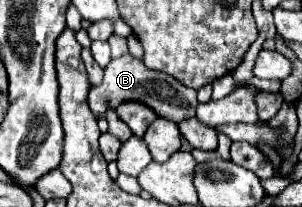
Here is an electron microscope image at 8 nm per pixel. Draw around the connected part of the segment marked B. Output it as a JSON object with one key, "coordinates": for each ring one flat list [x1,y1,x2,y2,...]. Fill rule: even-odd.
{"coordinates":[[125,53,119,59,111,59,111,63,105,67,105,77,99,85,91,85,89,89,89,107,91,113,101,119,107,109,117,109,125,101,139,101,151,107,159,117,179,123,181,119,189,119,189,115,195,115,197,107,197,91,189,91,189,87,181,87,171,75,151,71,143,65,141,59,135,59,131,53]]}

